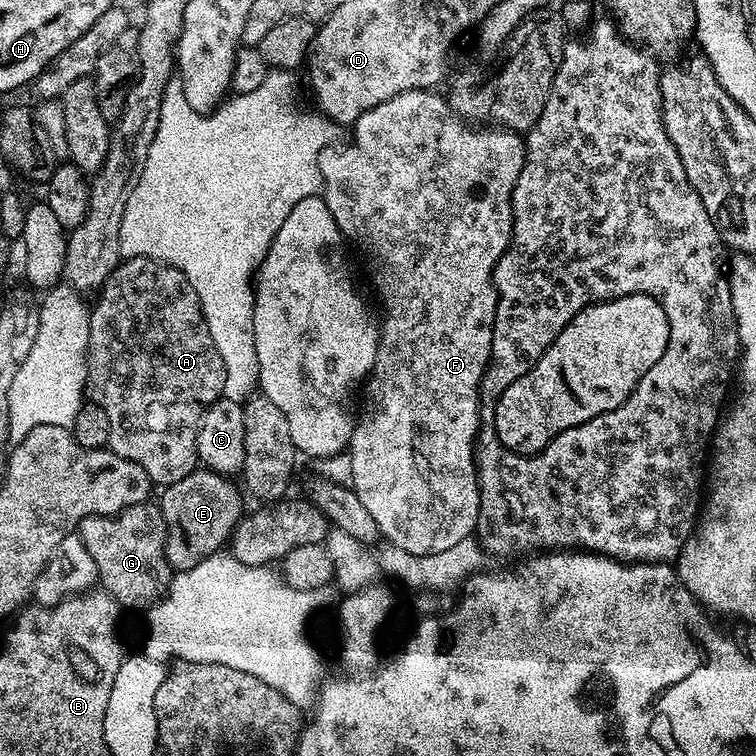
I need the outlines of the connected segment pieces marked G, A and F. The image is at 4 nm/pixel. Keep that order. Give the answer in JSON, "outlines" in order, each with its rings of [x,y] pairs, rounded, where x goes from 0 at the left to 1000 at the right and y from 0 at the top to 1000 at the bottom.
{"outlines":[[[[210,665],[179,667],[155,683],[115,683],[107,688],[103,706],[124,738],[131,776],[152,791],[160,806],[194,807],[221,783],[230,757],[217,737],[220,700]]],[[[184,339],[160,343],[127,394],[116,419],[114,524],[120,533],[135,537],[140,553],[146,553],[143,593],[188,616],[202,642],[235,638],[261,623],[259,570],[271,542],[295,525],[299,505],[299,489],[278,447],[262,389],[246,362],[222,349]]],[[[549,116],[541,122],[526,124],[521,130],[516,130],[511,135],[505,135],[500,140],[495,140],[489,146],[484,146],[484,151],[479,151],[471,157],[471,163],[464,165],[466,187],[462,190],[446,189],[443,193],[427,196],[421,209],[421,220],[423,221],[423,241],[426,245],[426,258],[431,272],[437,275],[437,283],[442,283],[442,294],[447,294],[450,307],[455,311],[456,319],[472,323],[481,332],[481,339],[487,343],[487,354],[492,358],[492,376],[497,380],[497,392],[503,396],[503,402],[508,406],[508,423],[501,425],[503,435],[503,456],[500,458],[500,468],[495,474],[495,484],[487,495],[487,501],[479,513],[479,524],[481,519],[481,541],[475,541],[474,554],[470,557],[466,569],[466,582],[462,585],[458,599],[463,603],[464,620],[467,630],[463,634],[463,644],[471,649],[474,659],[479,659],[479,669],[484,669],[484,676],[489,680],[489,685],[495,685],[497,692],[497,702],[507,713],[520,718],[532,728],[541,729],[545,734],[566,735],[579,733],[581,729],[595,728],[604,722],[612,713],[623,710],[630,701],[632,690],[632,675],[635,673],[635,631],[632,628],[632,578],[635,575],[635,507],[640,499],[640,492],[646,487],[646,478],[651,474],[651,438],[653,437],[653,421],[656,419],[656,380],[651,372],[651,360],[656,356],[656,349],[664,341],[664,336],[672,328],[672,321],[677,319],[677,258],[680,257],[680,246],[685,241],[685,230],[690,230],[690,220],[693,218],[693,193],[694,187],[689,184],[681,175],[673,175],[671,169],[660,167],[626,167],[623,163],[615,161],[610,155],[604,153],[598,139],[593,136],[586,126],[581,127],[581,120],[562,119],[560,116]]]]}

